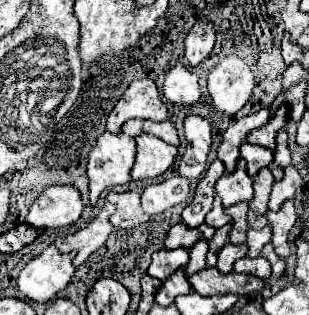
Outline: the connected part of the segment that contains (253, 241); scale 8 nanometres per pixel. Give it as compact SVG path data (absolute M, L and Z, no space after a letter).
M266 225L266 227L260 229L260 231L248 229L248 241L246 241L246 245L248 245L248 255L250 255L250 257L258 257L260 251L262 251L262 247L264 247L266 243L270 243L270 239L272 239L272 227L270 227L270 225Z

